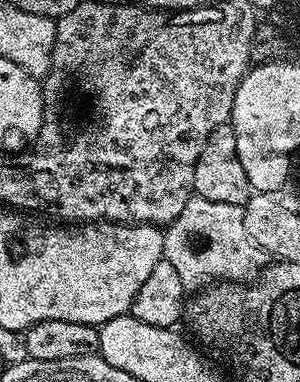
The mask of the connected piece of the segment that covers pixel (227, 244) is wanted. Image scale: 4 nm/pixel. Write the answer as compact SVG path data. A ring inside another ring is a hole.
M198 198L187 200L183 212L174 222L164 227L164 261L170 262L179 272L186 291L197 292L216 282L250 281L266 265L267 255L247 236L244 206L218 204L215 200ZM202 238L205 243L197 246Z

